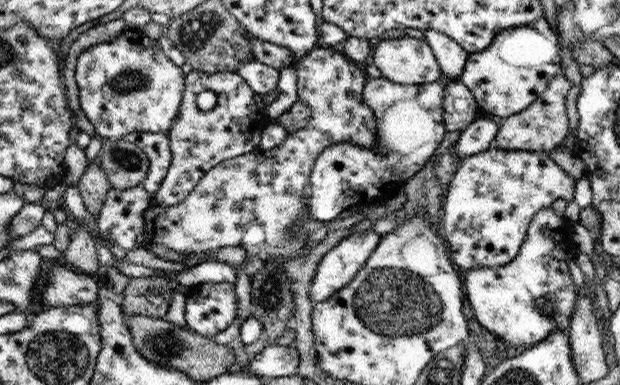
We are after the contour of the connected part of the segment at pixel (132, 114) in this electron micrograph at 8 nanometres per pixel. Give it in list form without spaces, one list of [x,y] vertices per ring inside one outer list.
[[[124,28],[115,39],[84,50],[77,58],[78,100],[96,135],[120,139],[136,132],[168,133],[177,118],[185,74],[163,52],[158,40]]]

